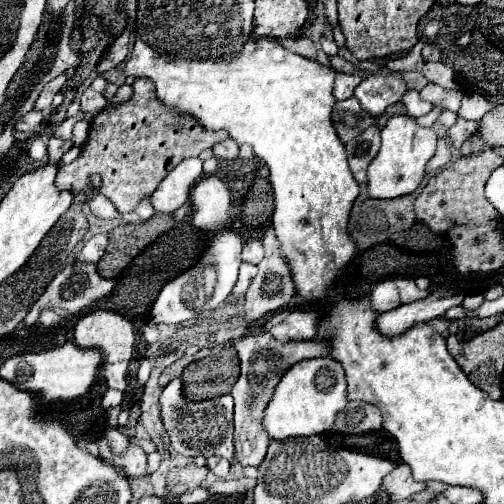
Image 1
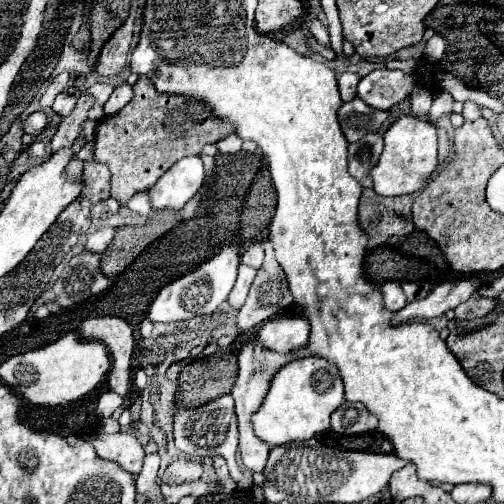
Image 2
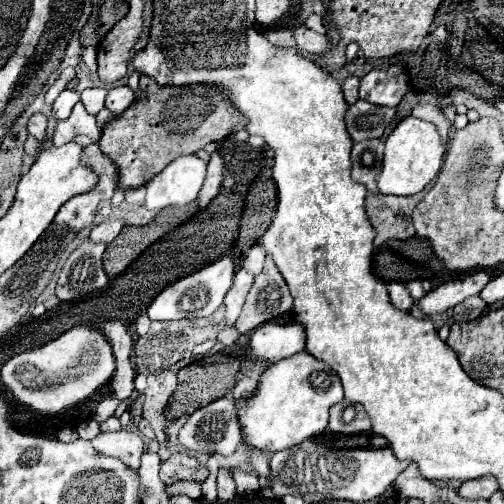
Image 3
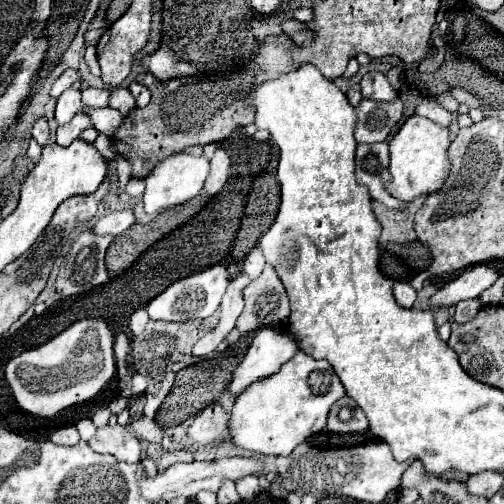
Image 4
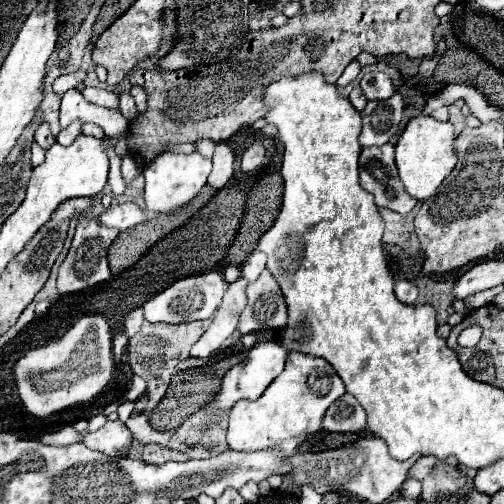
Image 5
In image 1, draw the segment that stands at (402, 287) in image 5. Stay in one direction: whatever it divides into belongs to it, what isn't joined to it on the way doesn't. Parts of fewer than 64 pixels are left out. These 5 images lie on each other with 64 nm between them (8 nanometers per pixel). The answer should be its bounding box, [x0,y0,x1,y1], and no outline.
[372,280,398,312]

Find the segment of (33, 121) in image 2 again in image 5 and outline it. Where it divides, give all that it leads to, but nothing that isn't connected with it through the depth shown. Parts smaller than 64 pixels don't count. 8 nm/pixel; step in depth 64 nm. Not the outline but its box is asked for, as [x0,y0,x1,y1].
[36,124,56,150]

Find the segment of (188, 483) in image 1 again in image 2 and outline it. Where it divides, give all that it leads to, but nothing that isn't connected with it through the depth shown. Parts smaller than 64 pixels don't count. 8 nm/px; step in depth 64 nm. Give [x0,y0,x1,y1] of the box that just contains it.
[163,459,202,484]

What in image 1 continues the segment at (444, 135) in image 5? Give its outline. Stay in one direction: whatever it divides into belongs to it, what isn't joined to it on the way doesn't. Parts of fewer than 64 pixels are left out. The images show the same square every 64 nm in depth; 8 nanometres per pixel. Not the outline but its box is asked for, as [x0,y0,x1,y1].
[368,116,436,198]

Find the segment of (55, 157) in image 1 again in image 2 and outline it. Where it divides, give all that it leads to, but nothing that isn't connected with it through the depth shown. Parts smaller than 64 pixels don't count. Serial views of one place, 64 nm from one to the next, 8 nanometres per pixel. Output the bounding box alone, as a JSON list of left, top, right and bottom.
[52,96,96,152]

